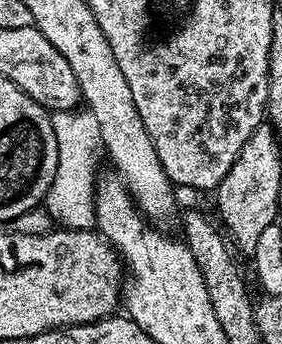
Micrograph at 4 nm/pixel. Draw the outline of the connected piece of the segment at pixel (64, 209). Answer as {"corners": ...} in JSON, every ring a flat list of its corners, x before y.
{"corners":[[88,108,74,111,55,111,51,115,55,129,55,141,59,145,59,165,55,169,55,181,44,201,44,209,58,228,71,231,92,230,96,226,94,193,99,177,97,161,101,158,99,121]]}

